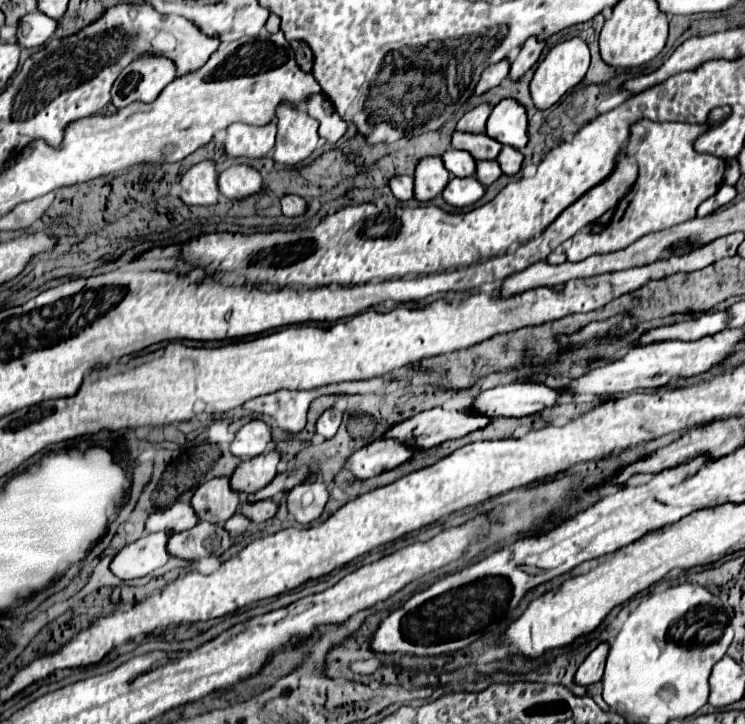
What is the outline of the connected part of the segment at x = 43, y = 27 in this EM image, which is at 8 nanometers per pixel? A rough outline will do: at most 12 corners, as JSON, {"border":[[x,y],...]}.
{"border":[[41,12],[25,14],[17,24],[17,44],[43,46],[57,20]]}

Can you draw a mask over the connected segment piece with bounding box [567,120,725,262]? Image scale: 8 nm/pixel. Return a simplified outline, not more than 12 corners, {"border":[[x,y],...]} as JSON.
{"border":[[633,124],[639,178],[601,234],[567,260],[619,252],[691,220],[719,190],[721,158],[693,152],[701,126]]}

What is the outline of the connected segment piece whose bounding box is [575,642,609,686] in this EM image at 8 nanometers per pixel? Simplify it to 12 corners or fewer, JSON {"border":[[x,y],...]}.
{"border":[[599,644],[575,672],[575,684],[601,680],[609,644]]}

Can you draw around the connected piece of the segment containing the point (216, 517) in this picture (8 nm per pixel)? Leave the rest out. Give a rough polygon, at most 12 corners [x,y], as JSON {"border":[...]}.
{"border":[[213,478],[195,490],[199,520],[221,524],[243,496],[229,478]]}

